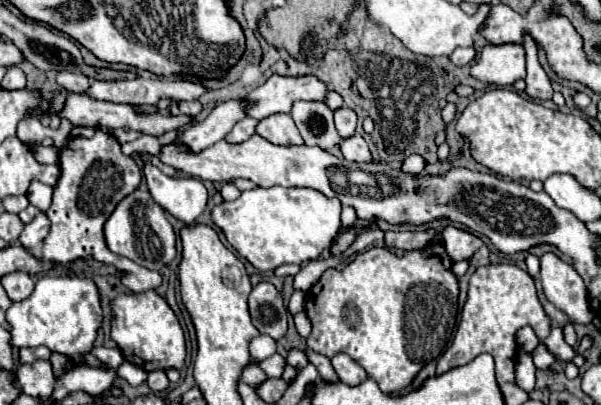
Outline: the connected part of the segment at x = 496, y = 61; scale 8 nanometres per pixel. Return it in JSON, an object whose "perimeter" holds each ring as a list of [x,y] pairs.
{"perimeter":[[[487,45],[469,73],[485,85],[513,85],[525,77],[525,49],[521,45]]]}

